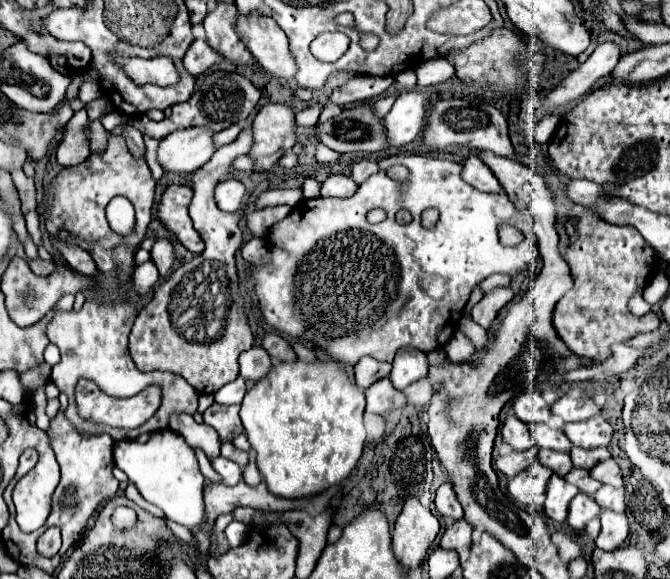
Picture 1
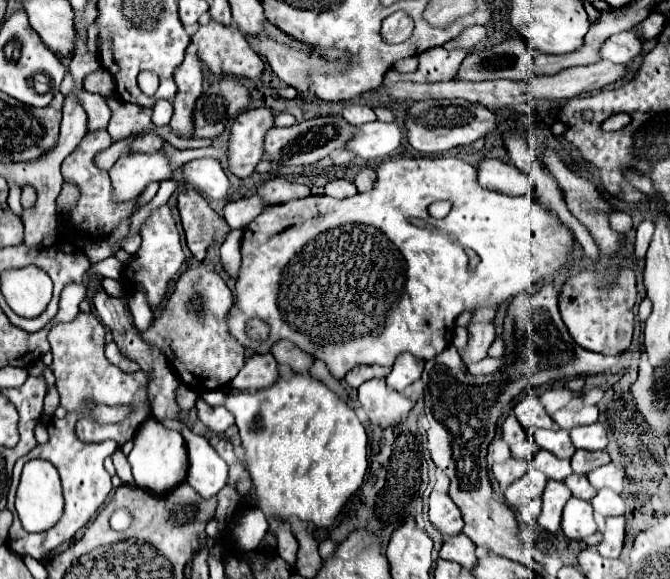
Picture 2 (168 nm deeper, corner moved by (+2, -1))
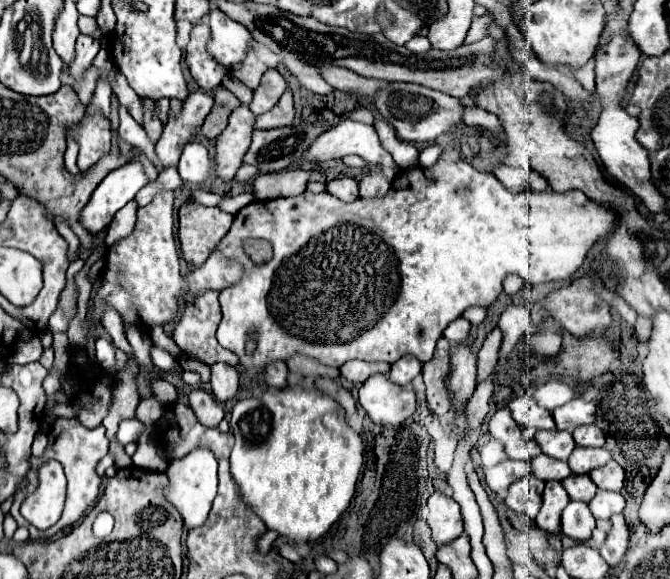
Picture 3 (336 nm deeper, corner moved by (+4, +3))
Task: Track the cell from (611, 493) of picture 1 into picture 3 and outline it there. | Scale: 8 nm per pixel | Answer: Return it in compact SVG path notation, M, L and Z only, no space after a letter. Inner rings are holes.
M597 491L595 497L589 501L589 509L595 519L609 519L615 513L625 509L625 499L621 493L613 491Z

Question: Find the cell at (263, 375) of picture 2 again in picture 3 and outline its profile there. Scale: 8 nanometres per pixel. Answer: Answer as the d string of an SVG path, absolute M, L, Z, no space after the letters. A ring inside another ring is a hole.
M275 361L275 363L269 363L267 369L265 369L265 383L269 387L277 387L277 389L283 389L287 387L287 365L283 361Z

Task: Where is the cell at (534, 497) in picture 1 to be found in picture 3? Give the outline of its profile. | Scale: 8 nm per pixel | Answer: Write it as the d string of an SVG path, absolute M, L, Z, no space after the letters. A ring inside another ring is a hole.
M529 473L527 477L523 477L521 481L515 481L509 487L505 505L515 513L523 513L523 515L535 519L539 513L539 507L541 507L543 489L545 489L545 481L539 481L533 473Z

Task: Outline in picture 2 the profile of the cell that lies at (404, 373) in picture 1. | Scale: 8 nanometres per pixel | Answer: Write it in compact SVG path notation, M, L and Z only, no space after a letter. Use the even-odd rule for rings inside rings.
M401 353L395 359L393 371L387 375L387 385L401 393L407 385L411 385L413 381L417 381L421 377L423 365L425 365L423 359L417 359L413 355L409 355L409 353Z

